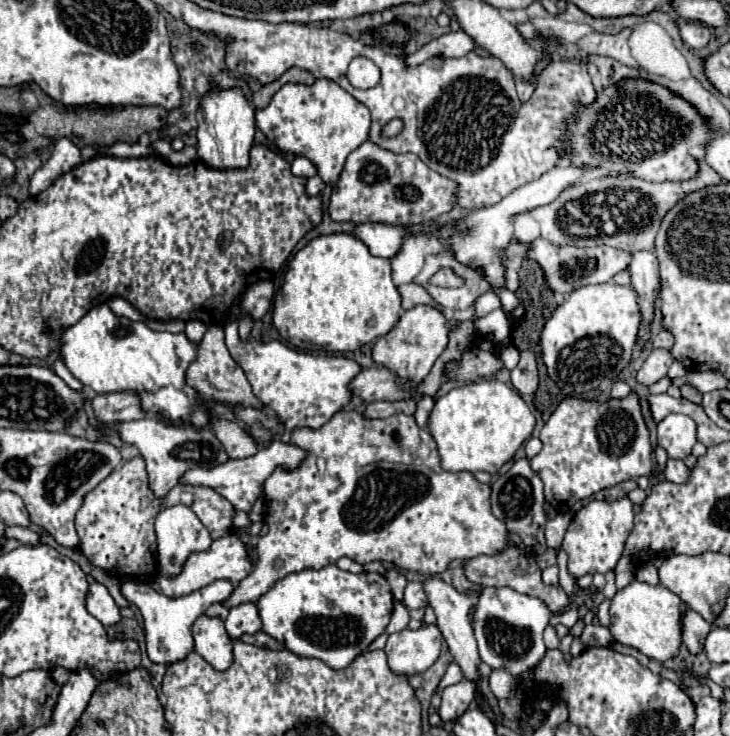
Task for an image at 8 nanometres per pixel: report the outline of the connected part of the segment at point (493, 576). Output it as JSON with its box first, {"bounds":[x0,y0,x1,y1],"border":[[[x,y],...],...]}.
{"bounds":[463,546,570,610],"border":[[[507,546],[505,550],[501,550],[501,554],[491,554],[491,556],[477,556],[477,558],[471,558],[471,560],[465,560],[463,564],[463,570],[465,570],[465,576],[469,582],[477,584],[477,586],[509,586],[517,592],[523,592],[523,594],[533,594],[537,598],[541,598],[543,602],[547,602],[547,606],[551,610],[559,610],[561,603],[570,603],[569,596],[565,594],[565,590],[557,584],[557,586],[547,586],[543,584],[541,580],[541,570],[535,562],[533,556],[529,556],[523,548],[519,546]]]}

